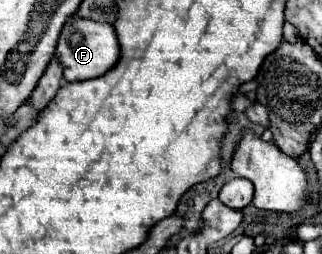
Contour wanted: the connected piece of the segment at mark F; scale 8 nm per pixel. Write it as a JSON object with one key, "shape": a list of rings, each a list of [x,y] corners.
{"shape":[[[72,16],[72,18],[68,18],[68,22],[64,24],[64,28],[60,32],[56,56],[64,68],[64,78],[68,82],[90,80],[90,78],[98,78],[102,74],[106,74],[116,64],[116,60],[120,58],[120,46],[116,40],[116,32],[110,24]]]}

